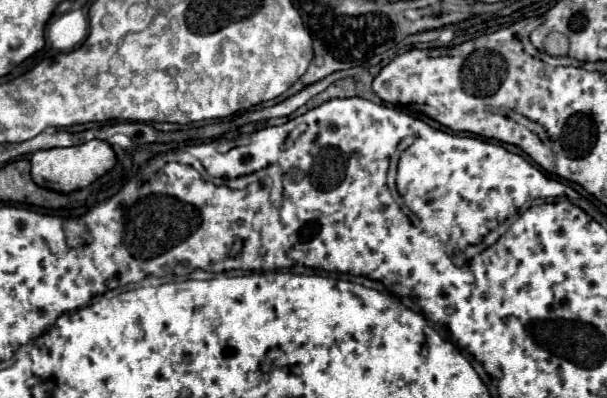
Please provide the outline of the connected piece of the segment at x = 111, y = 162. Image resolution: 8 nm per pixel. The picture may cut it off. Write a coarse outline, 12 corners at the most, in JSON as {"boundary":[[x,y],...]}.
{"boundary":[[106,141],[30,157],[36,185],[70,193],[116,165]]}

